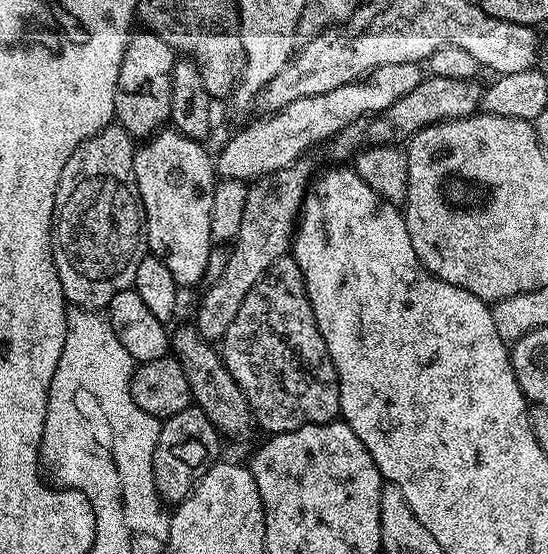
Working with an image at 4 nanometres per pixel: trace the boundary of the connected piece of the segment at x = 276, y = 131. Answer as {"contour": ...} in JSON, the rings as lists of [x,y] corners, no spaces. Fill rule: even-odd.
{"contour":[[[399,62],[393,65],[379,66],[362,79],[341,85],[337,89],[329,89],[329,93],[317,93],[317,97],[301,97],[301,101],[293,101],[293,105],[282,107],[280,111],[268,114],[268,119],[261,119],[243,127],[223,148],[214,160],[216,172],[224,179],[242,179],[254,181],[263,175],[280,171],[286,167],[298,164],[299,159],[310,147],[326,144],[340,135],[349,125],[353,125],[364,116],[376,116],[393,105],[403,95],[415,89],[423,78],[422,68],[416,63]]]}

